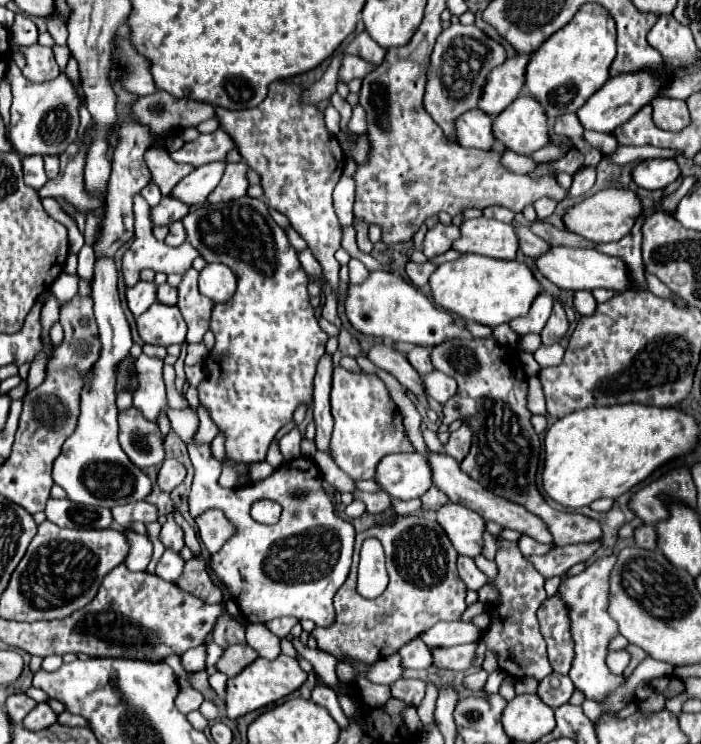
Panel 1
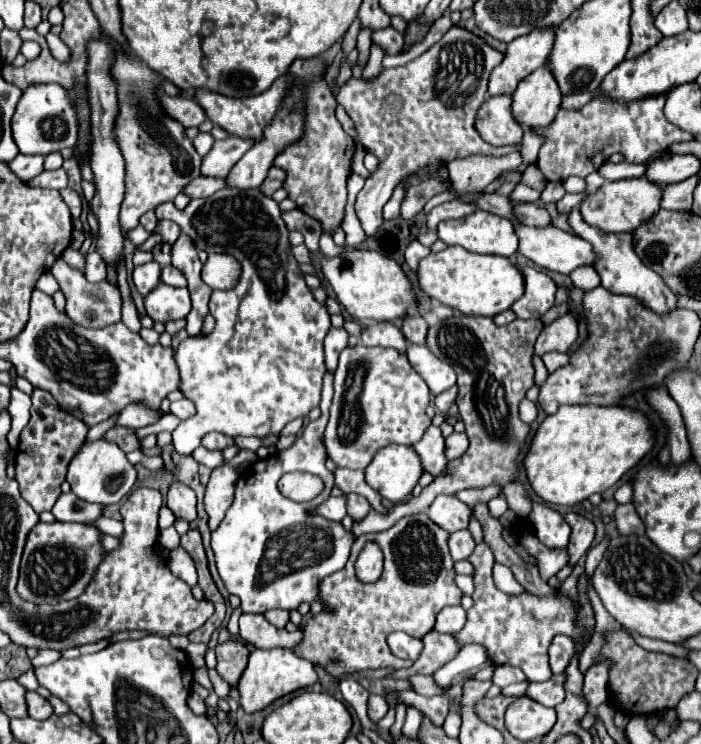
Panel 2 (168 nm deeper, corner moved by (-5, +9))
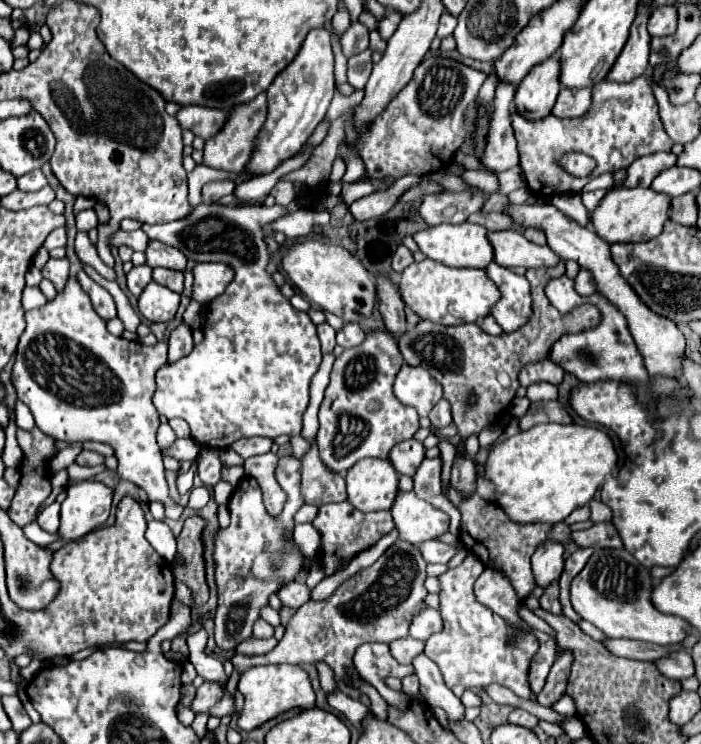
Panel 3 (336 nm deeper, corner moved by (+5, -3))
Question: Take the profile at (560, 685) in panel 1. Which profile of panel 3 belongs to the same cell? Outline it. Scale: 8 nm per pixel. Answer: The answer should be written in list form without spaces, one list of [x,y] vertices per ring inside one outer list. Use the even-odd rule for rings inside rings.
[[[516,708],[510,716],[508,716],[508,722],[510,724],[516,724],[516,726],[524,726],[524,728],[536,728],[538,726],[538,718],[528,714],[526,710],[522,708]]]

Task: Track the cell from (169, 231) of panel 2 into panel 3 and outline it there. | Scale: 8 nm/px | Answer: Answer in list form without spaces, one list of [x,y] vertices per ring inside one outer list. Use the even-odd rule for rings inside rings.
[[[118,230],[118,232],[114,232],[114,236],[110,236],[110,246],[122,246],[122,244],[144,252],[148,246],[148,236],[142,230],[136,230],[136,232]]]

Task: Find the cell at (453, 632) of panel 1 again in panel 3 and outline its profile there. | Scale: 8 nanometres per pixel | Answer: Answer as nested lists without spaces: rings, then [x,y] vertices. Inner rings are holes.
[[[428,606],[422,608],[422,612],[418,612],[418,616],[414,616],[414,620],[410,622],[410,636],[418,640],[428,640],[432,634],[440,630],[442,630],[442,618],[438,610]]]

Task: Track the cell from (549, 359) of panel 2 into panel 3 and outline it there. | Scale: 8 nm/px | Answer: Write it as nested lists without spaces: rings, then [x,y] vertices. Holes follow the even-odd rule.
[[[538,382],[528,386],[528,400],[530,402],[540,402],[540,400],[556,400],[558,396],[558,388],[554,384],[546,384],[546,382]]]

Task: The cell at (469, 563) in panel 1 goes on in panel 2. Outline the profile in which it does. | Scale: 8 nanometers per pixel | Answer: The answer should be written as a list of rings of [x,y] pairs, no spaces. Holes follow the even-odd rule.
[[[460,530],[456,534],[450,534],[448,546],[450,546],[450,554],[452,554],[454,560],[468,560],[470,554],[474,552],[476,544],[474,544],[468,530]]]

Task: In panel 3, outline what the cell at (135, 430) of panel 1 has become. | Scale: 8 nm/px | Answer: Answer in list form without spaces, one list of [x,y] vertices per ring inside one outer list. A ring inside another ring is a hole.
[[[86,450],[80,452],[76,458],[76,464],[80,464],[80,466],[98,466],[102,462],[104,462],[104,456],[100,456],[96,452],[86,452]]]

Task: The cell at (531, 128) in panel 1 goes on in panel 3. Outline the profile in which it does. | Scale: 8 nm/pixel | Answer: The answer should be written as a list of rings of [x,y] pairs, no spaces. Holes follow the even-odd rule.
[[[550,56],[538,66],[534,66],[516,90],[516,108],[528,120],[540,120],[552,112],[556,96],[560,92],[558,84],[558,56]]]

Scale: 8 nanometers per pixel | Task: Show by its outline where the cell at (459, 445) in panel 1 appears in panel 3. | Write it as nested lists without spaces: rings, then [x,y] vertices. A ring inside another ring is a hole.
[[[440,458],[424,460],[414,474],[414,492],[418,498],[430,502],[432,506],[444,510],[450,516],[450,532],[458,538],[458,534],[460,534],[460,512],[454,508],[454,504],[450,504],[442,496],[440,472],[442,472]]]

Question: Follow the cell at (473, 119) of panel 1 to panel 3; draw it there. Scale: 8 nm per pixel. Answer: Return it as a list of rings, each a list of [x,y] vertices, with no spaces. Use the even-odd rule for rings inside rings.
[[[510,82],[496,86],[488,142],[482,156],[482,164],[496,174],[514,168],[520,162],[516,140],[510,128],[510,104],[514,100],[514,94],[516,94],[516,86]]]

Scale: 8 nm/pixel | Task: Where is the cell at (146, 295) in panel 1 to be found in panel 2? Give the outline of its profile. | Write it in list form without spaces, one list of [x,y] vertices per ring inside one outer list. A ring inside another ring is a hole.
[[[148,262],[142,266],[134,268],[134,284],[142,296],[148,296],[156,284],[160,284],[160,264],[158,262]]]

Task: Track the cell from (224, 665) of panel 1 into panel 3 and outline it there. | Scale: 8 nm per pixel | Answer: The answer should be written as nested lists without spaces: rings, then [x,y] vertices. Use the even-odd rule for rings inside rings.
[[[204,682],[204,684],[198,688],[198,692],[196,692],[196,696],[194,696],[192,704],[190,704],[190,710],[192,710],[194,714],[208,712],[220,698],[222,698],[222,686],[214,684],[214,682]]]

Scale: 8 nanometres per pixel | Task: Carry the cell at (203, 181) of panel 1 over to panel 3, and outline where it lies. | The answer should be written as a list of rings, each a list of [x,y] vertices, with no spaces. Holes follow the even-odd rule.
[[[266,92],[256,96],[256,100],[250,100],[250,104],[236,104],[234,108],[230,108],[226,124],[222,126],[222,132],[218,132],[218,136],[212,136],[210,140],[206,140],[204,164],[210,166],[210,168],[218,168],[218,170],[242,172],[246,168],[246,164],[250,162],[250,156],[254,152],[254,146],[256,146],[258,132],[260,132],[262,124],[266,122],[266,114],[268,114]]]

